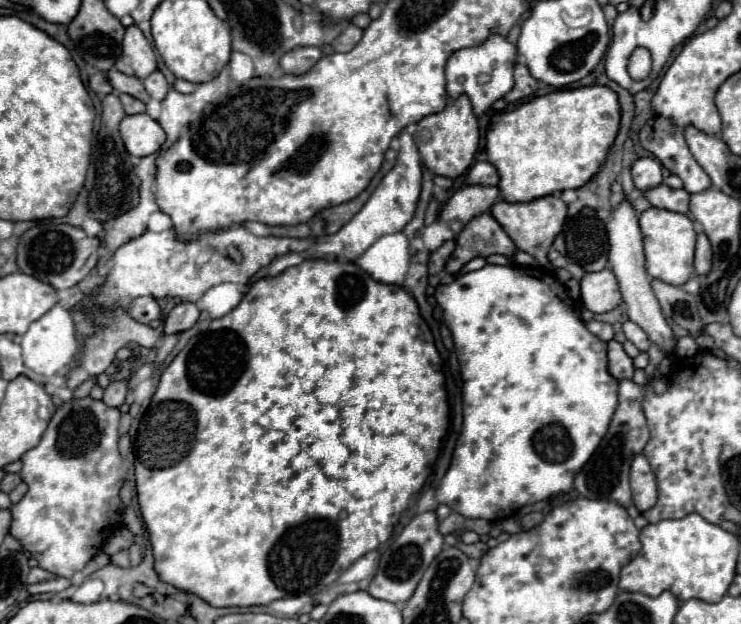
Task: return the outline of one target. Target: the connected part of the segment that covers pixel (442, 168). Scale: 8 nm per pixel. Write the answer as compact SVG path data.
M459 96L453 106L447 106L445 110L441 110L439 114L431 114L425 116L419 124L417 124L417 148L421 154L421 162L437 176L445 176L445 178L459 178L461 174L465 174L469 170L469 166L473 164L473 156L477 152L479 146L479 124L475 118L473 110L471 110L471 102L467 96Z

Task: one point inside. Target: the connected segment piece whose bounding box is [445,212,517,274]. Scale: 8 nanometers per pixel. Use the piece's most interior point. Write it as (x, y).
(483, 229)

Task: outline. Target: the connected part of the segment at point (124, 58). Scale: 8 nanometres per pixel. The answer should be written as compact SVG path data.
M129 26L125 30L123 52L121 52L119 60L115 62L115 68L119 72L137 76L139 80L147 78L151 72L157 70L155 52L153 52L151 44L147 42L147 38L143 36L143 32L137 26Z

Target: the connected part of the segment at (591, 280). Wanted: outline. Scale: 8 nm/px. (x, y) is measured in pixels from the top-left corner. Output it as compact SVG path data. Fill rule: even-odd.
M611 268L585 274L581 280L581 300L593 314L603 314L621 304L621 292Z

